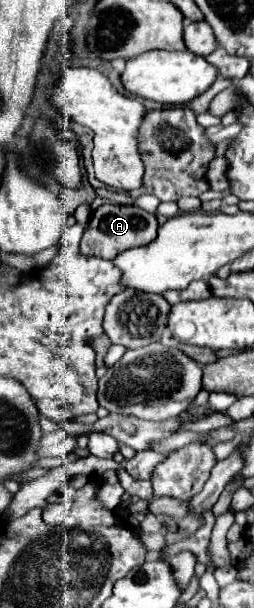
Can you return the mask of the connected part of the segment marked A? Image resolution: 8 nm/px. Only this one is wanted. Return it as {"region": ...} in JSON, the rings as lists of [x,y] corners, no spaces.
{"region":[[[101,204],[89,218],[87,228],[83,232],[79,250],[83,256],[99,256],[99,258],[115,258],[119,252],[135,246],[145,246],[157,236],[157,218],[135,206],[119,206],[119,204]]]}

